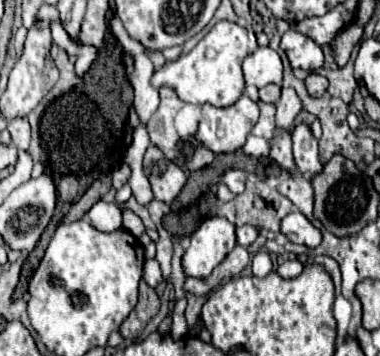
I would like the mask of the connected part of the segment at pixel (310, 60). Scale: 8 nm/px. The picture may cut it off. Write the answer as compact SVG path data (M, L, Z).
M294 29L286 31L286 35L282 37L280 47L288 55L292 69L316 71L324 63L322 49L310 37L306 37L306 35L302 35L302 33L294 31Z

